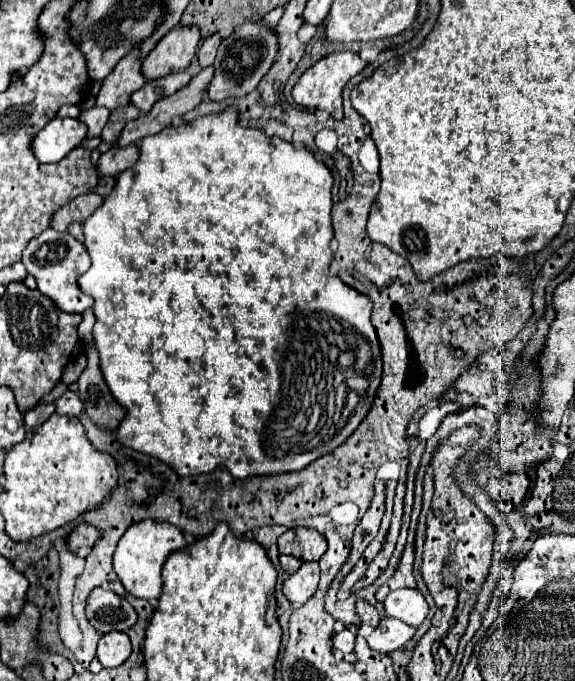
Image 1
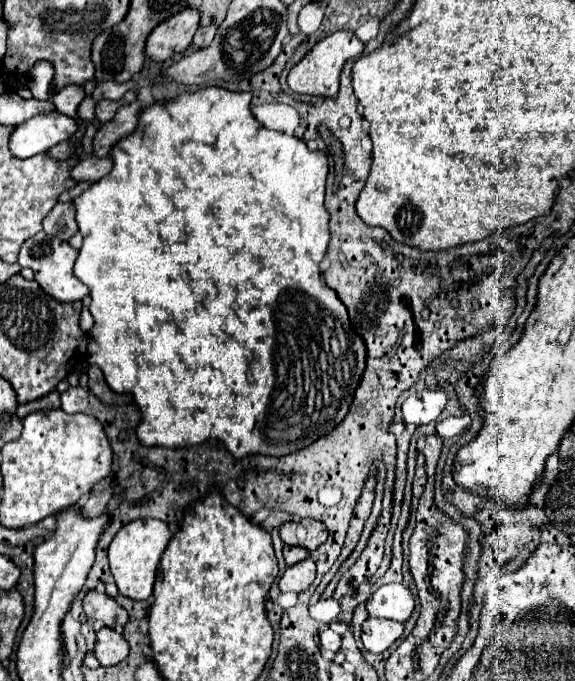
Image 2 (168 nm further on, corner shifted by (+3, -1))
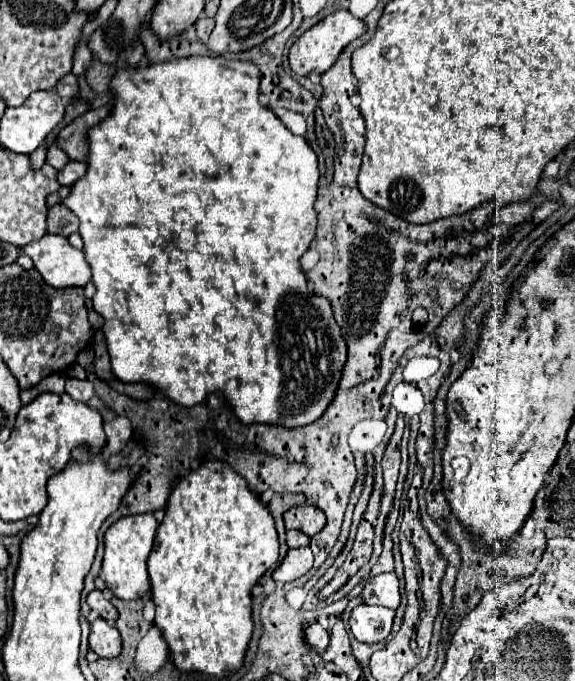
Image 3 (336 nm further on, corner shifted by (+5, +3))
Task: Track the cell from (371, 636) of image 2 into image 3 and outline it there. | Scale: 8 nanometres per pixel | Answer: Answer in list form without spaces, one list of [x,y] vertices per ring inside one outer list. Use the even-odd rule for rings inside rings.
[[[361,604],[351,612],[351,634],[363,644],[383,642],[391,634],[395,610]]]

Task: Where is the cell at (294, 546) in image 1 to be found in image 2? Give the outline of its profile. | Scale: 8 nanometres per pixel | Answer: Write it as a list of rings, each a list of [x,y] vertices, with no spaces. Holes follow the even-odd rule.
[[[311,518],[285,522],[281,526],[281,540],[289,546],[303,546],[311,552],[327,540],[327,528],[323,522]]]

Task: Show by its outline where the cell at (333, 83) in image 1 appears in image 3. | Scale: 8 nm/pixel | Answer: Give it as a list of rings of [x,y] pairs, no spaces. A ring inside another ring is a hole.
[[[337,10],[333,12],[331,16],[327,16],[325,20],[321,20],[317,26],[313,26],[311,30],[307,30],[289,50],[289,64],[291,64],[291,70],[297,74],[297,76],[309,76],[311,72],[317,72],[317,74],[323,74],[327,72],[335,60],[339,58],[339,54],[343,52],[343,48],[347,44],[351,44],[355,38],[359,38],[361,34],[365,34],[365,22],[353,18],[351,12],[347,10]]]

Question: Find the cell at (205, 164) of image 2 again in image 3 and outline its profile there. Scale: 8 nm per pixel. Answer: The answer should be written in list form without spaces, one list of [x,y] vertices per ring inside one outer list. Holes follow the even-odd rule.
[[[191,56],[191,58],[179,58],[179,60],[171,60],[171,62],[163,62],[163,64],[149,64],[143,68],[125,68],[119,70],[113,76],[113,96],[115,96],[115,104],[113,104],[113,112],[107,120],[103,120],[103,124],[97,124],[91,132],[89,132],[89,170],[87,176],[83,176],[83,180],[77,180],[71,188],[71,194],[63,200],[63,204],[79,218],[81,226],[79,226],[79,234],[85,242],[85,258],[87,264],[91,268],[91,282],[93,282],[97,292],[92,298],[93,308],[97,314],[103,316],[103,334],[105,334],[105,342],[107,342],[107,350],[109,350],[109,358],[111,358],[111,372],[115,378],[119,378],[121,382],[143,382],[159,392],[163,392],[165,398],[169,398],[175,404],[181,404],[185,408],[191,408],[195,404],[201,404],[207,400],[209,394],[221,394],[223,400],[231,406],[231,410],[235,412],[237,420],[241,424],[273,424],[273,426],[283,426],[283,428],[299,428],[299,426],[307,426],[313,424],[315,420],[319,420],[325,410],[329,408],[329,404],[333,402],[337,388],[339,388],[339,380],[343,376],[343,368],[347,362],[347,342],[343,340],[341,328],[333,318],[331,312],[331,302],[315,292],[309,292],[307,288],[307,278],[305,272],[301,268],[299,258],[309,250],[311,242],[315,240],[317,234],[317,214],[313,210],[315,198],[317,198],[317,184],[319,184],[319,164],[317,164],[317,154],[313,152],[313,148],[309,146],[309,142],[303,136],[295,136],[293,132],[289,132],[285,128],[285,124],[271,114],[269,108],[261,106],[257,96],[259,96],[259,70],[253,62],[239,62],[239,60],[225,60],[225,58],[209,58],[209,56]]]

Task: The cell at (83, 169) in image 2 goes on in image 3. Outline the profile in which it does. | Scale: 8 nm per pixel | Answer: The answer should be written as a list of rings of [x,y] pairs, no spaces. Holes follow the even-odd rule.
[[[67,162],[67,166],[63,170],[59,170],[59,184],[61,186],[73,186],[79,178],[83,178],[87,174],[87,162]]]

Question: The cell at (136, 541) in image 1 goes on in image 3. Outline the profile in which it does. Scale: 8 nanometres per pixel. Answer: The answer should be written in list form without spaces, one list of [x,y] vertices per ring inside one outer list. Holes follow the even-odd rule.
[[[137,514],[137,516],[125,516],[117,520],[105,532],[105,556],[103,556],[101,578],[105,580],[113,596],[123,600],[135,600],[135,598],[141,598],[145,592],[149,592],[147,558],[153,550],[157,528],[159,524],[153,514]]]

